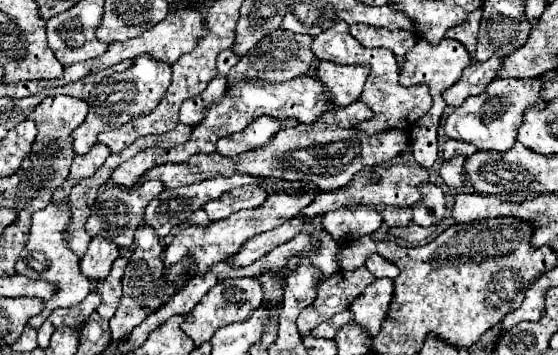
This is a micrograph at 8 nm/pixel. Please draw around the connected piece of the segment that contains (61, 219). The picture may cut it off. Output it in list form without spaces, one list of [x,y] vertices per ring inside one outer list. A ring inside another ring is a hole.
[[[68,202],[64,204],[50,204],[40,212],[32,214],[32,228],[30,228],[30,236],[28,242],[24,246],[24,250],[18,256],[16,262],[16,272],[30,276],[30,278],[38,278],[38,280],[48,280],[50,284],[56,284],[56,292],[54,298],[58,302],[74,302],[78,304],[84,296],[88,296],[88,292],[92,290],[92,284],[88,280],[84,280],[84,276],[80,274],[80,258],[66,246],[62,232],[66,228],[70,220],[70,212],[68,212]]]

